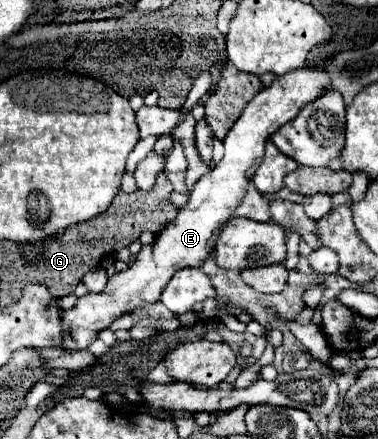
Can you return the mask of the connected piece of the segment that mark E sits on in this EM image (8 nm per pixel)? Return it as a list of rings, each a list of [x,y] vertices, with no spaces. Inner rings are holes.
[[[324,63],[316,67],[294,69],[286,75],[280,75],[270,87],[264,87],[246,105],[244,113],[226,135],[222,161],[216,163],[214,169],[194,185],[194,189],[190,191],[188,205],[182,207],[182,211],[178,211],[176,221],[166,225],[166,229],[158,233],[156,243],[142,247],[136,261],[126,271],[116,273],[112,279],[108,279],[108,285],[102,293],[88,293],[78,299],[74,309],[64,311],[62,321],[66,323],[66,331],[72,335],[72,343],[64,343],[62,347],[86,349],[96,339],[96,333],[100,329],[106,329],[122,313],[156,303],[160,299],[162,289],[168,285],[170,277],[178,269],[200,267],[214,251],[220,231],[234,215],[236,207],[242,203],[248,183],[258,169],[258,161],[262,159],[266,139],[286,121],[294,119],[298,115],[298,109],[302,109],[306,101],[320,97],[328,87],[330,87],[330,77],[324,69]]]

